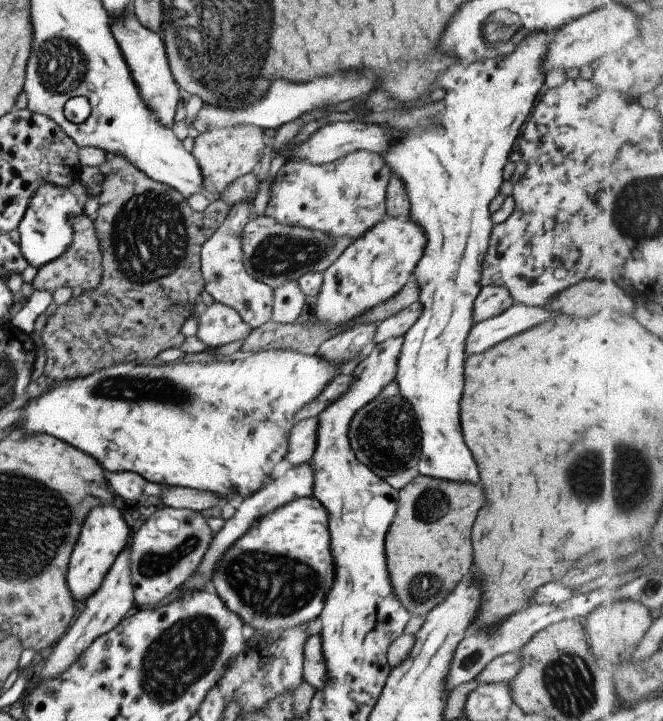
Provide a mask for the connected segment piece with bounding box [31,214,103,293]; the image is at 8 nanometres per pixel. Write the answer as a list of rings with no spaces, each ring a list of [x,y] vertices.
[[[76,214],[72,222],[73,239],[70,248],[60,258],[41,266],[31,282],[34,291],[48,291],[53,293],[57,288],[81,287],[94,290],[99,285],[103,275],[103,256],[101,246],[96,236],[94,217],[85,214]]]

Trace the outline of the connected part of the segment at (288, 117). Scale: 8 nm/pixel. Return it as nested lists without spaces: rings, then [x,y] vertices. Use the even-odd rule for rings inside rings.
[[[340,74],[340,76],[328,76],[322,80],[312,80],[308,84],[288,84],[284,80],[276,80],[272,84],[272,90],[268,90],[266,100],[260,98],[258,102],[252,102],[246,108],[222,108],[216,104],[204,104],[195,120],[189,123],[189,128],[194,128],[196,132],[203,133],[213,127],[226,128],[240,124],[252,124],[258,128],[278,130],[280,126],[288,124],[300,118],[303,114],[308,114],[312,108],[336,104],[336,102],[346,102],[352,98],[360,98],[372,90],[372,74]]]

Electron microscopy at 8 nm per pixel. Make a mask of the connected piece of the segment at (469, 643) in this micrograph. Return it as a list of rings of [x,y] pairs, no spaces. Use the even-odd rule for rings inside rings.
[[[532,604],[524,612],[516,612],[516,616],[510,616],[508,620],[504,620],[504,624],[500,624],[500,628],[492,628],[492,630],[478,628],[476,630],[476,626],[470,626],[472,634],[466,634],[466,638],[458,644],[454,658],[450,662],[450,670],[448,670],[444,688],[450,693],[456,686],[476,679],[491,660],[503,654],[519,652],[522,646],[539,630],[563,620],[564,608],[562,606],[558,606],[558,604]],[[486,632],[490,632],[490,634],[486,634]]]

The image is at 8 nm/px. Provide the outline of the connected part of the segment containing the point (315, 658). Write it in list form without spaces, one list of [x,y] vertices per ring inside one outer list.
[[[320,635],[308,636],[304,644],[303,680],[312,689],[320,690],[326,684],[326,660]]]

